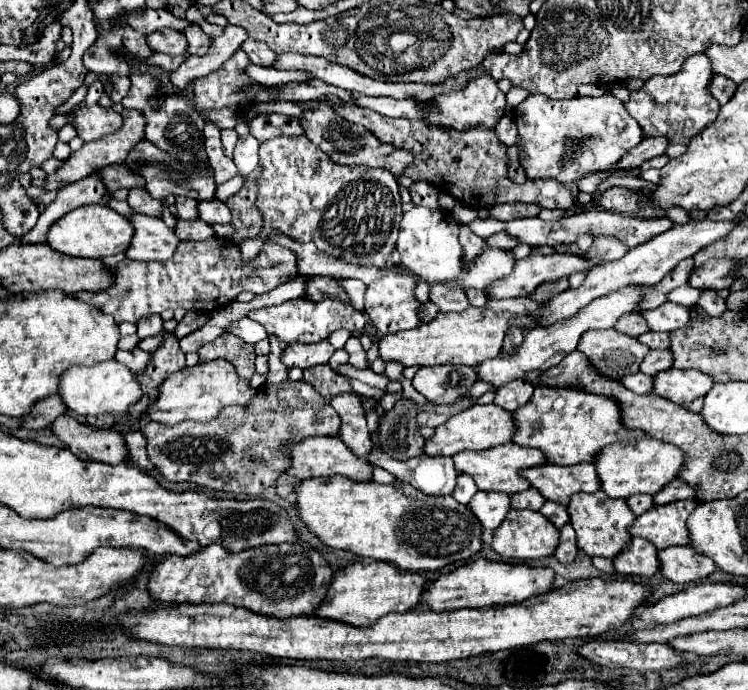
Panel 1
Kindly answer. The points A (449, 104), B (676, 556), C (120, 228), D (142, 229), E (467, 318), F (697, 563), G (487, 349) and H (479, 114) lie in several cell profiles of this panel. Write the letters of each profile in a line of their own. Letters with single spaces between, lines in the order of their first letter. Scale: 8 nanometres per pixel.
A H
B F
C
D
E G

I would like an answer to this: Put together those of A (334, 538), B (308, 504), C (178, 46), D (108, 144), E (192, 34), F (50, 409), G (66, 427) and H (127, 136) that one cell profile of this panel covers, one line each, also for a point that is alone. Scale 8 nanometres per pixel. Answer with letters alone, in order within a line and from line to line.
A B
C
D H
E
F
G

